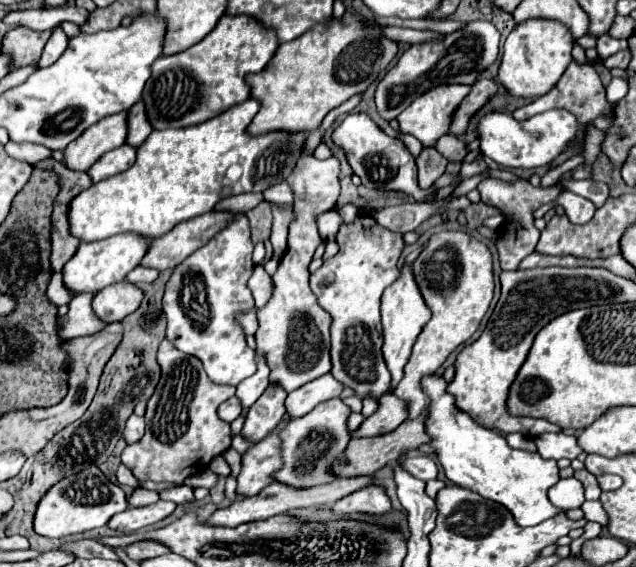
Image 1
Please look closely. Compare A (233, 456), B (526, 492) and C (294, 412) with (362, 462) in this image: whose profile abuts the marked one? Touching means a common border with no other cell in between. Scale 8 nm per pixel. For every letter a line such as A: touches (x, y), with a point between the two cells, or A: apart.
A: apart
B: touches (426, 428)
C: apart

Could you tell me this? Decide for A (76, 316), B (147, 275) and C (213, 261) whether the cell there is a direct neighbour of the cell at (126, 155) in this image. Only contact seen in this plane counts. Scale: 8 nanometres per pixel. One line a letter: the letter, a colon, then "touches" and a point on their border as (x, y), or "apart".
A: apart
B: apart
C: apart

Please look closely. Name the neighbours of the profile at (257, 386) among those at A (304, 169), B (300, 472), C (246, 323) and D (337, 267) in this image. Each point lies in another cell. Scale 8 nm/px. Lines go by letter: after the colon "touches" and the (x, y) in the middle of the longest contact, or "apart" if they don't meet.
A: touches (266, 363)
B: apart
C: apart
D: apart

